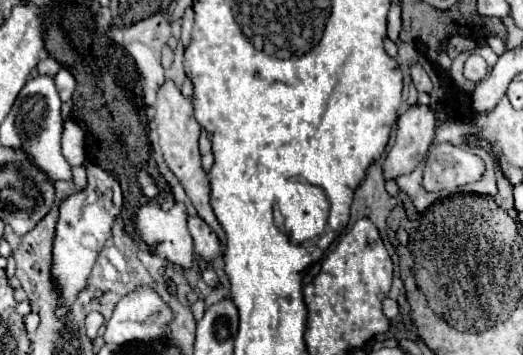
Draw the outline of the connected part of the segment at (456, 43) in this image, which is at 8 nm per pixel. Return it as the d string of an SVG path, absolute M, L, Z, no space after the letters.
M454 35L454 37L450 37L450 41L448 41L448 55L454 59L458 53L462 53L462 51L474 51L476 49L476 43L472 41L472 39L468 39L468 37L464 37L464 35Z

